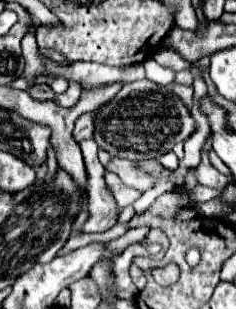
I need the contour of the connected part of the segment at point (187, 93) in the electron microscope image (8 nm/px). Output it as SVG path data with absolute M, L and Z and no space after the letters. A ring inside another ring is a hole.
M173 83L171 87L173 87L173 93L175 93L175 95L179 95L179 97L183 99L183 103L187 105L190 111L191 97L193 97L193 89L191 89L191 87L187 87L187 85L177 85L177 83Z

